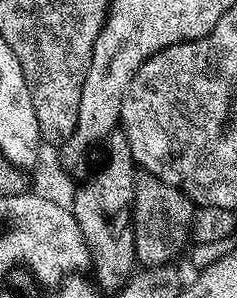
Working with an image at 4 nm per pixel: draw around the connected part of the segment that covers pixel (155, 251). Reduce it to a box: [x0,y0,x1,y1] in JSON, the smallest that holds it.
[132,173,196,268]

